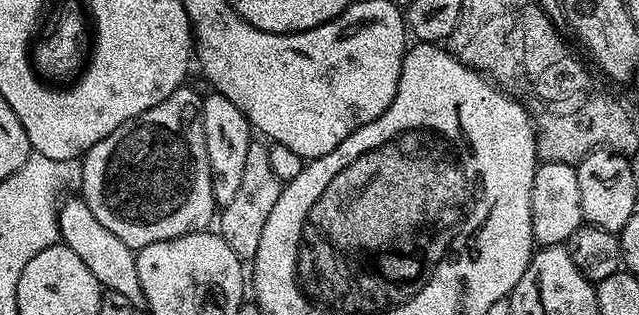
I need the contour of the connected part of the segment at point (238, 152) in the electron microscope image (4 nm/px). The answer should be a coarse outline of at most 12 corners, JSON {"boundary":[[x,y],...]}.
{"boundary":[[221,92],[200,105],[217,205],[241,186],[254,129]]}

